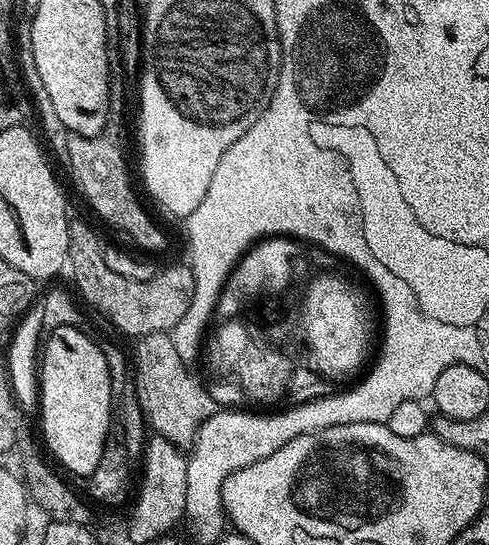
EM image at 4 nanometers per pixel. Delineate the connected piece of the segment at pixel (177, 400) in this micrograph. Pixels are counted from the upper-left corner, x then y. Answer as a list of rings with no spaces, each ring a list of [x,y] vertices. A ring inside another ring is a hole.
[[[155,331],[135,340],[134,382],[138,393],[138,405],[144,414],[144,422],[155,434],[175,443],[181,449],[191,448],[204,420],[216,414],[217,404],[209,395],[209,388],[192,376],[193,368],[178,357],[171,334]]]

